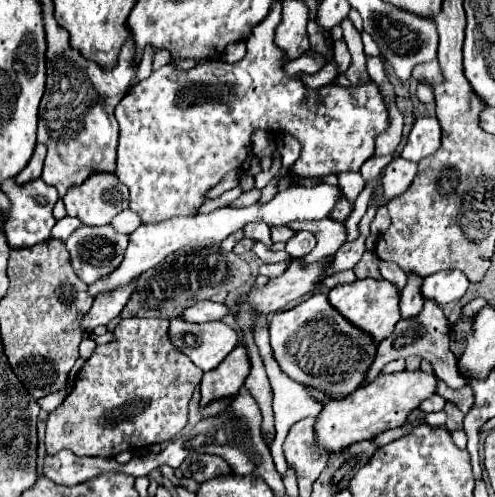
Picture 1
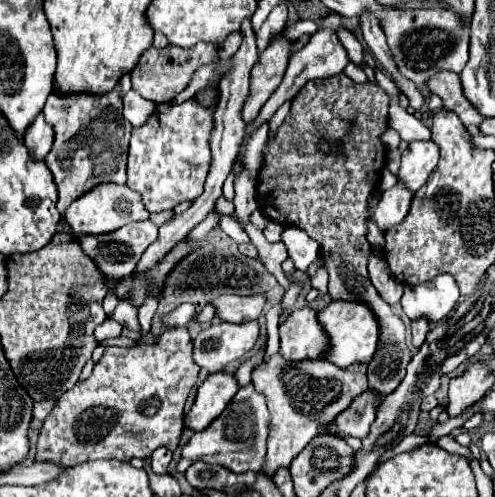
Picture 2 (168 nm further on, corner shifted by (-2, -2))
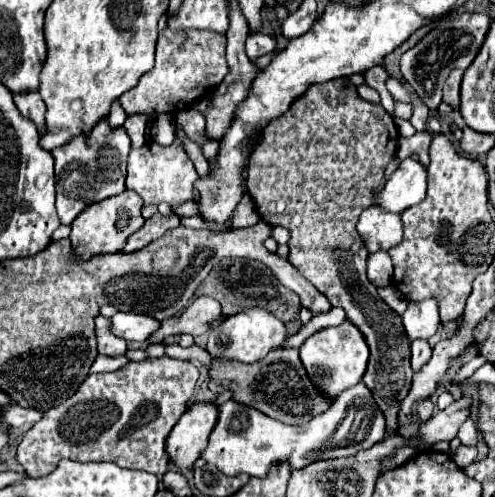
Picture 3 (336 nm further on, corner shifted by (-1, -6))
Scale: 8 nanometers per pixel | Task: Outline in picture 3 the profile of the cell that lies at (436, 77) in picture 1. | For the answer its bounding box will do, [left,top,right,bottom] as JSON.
[444,69,464,109]

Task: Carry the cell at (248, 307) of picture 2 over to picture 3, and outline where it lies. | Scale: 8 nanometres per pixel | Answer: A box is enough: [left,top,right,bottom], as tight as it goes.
[148,297,220,343]

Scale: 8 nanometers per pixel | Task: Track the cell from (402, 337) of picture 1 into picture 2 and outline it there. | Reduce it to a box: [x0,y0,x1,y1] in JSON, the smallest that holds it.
[253,353,369,477]

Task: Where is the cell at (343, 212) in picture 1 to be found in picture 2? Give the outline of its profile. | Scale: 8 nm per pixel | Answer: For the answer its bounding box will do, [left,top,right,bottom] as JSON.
[257,75,411,395]

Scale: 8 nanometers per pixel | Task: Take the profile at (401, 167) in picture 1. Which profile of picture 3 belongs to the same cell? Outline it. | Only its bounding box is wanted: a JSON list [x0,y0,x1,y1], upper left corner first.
[356,209,402,253]

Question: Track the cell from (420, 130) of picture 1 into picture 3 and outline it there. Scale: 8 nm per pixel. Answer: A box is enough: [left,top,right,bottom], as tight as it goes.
[374,159,426,213]

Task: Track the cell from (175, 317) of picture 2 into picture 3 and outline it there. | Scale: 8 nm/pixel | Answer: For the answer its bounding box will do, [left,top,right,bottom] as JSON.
[110,311,158,341]

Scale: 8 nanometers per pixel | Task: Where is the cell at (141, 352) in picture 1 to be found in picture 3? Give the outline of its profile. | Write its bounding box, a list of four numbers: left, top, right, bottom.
[16,355,198,477]

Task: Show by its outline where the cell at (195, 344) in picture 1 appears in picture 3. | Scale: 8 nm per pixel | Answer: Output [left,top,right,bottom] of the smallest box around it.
[208,307,286,363]

